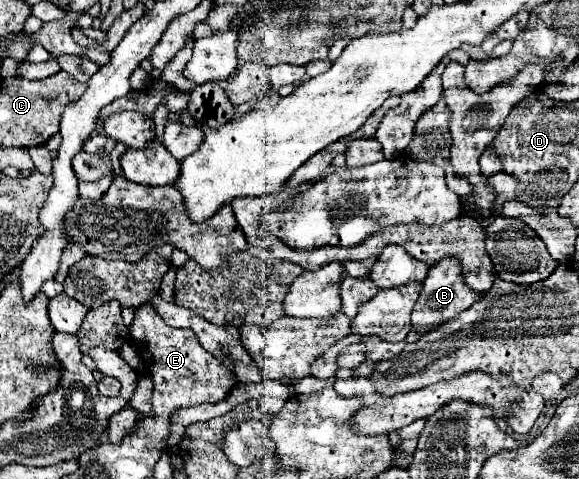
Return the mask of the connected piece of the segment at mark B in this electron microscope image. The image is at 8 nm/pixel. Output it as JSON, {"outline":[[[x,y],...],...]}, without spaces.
{"outline":[[[444,257],[436,265],[430,267],[428,277],[424,281],[424,287],[420,291],[420,297],[412,309],[412,327],[414,329],[434,329],[440,327],[444,321],[454,319],[458,313],[468,309],[474,301],[478,301],[480,295],[474,293],[464,285],[464,279],[460,275],[460,263],[454,257]]]}

